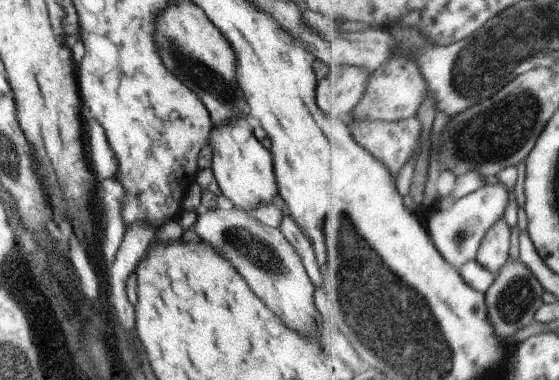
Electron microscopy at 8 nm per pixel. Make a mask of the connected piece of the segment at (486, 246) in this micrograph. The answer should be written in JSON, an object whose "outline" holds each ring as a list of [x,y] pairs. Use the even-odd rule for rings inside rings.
{"outline":[[[502,218],[484,240],[480,248],[478,261],[482,266],[491,270],[496,277],[504,270],[510,261],[510,250],[512,250],[512,230],[510,224]]]}

